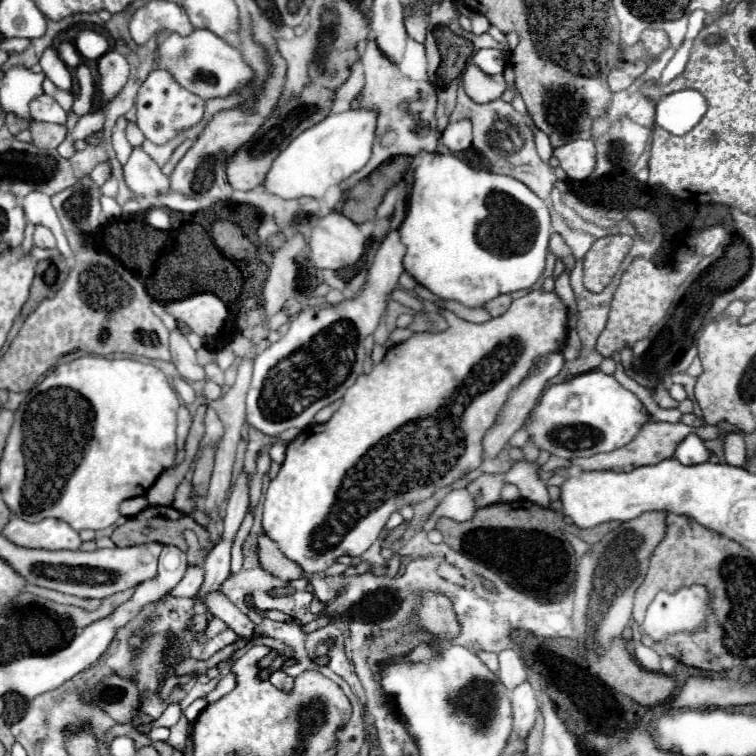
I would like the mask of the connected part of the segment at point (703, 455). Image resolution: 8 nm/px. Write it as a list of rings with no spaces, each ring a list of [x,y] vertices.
[[[689,434],[675,452],[675,458],[685,464],[685,466],[693,466],[693,464],[703,464],[709,460],[709,450],[705,448],[703,440],[697,434]]]

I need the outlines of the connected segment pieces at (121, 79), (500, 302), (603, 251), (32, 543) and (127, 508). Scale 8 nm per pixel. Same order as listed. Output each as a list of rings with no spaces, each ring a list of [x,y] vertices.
[[[115,50],[105,52],[99,58],[99,76],[101,76],[101,82],[97,84],[97,90],[105,102],[111,102],[121,92],[129,76],[129,64],[125,56]]]
[[[509,294],[497,296],[497,298],[493,298],[493,300],[489,300],[489,302],[485,304],[485,310],[487,310],[491,316],[501,316],[501,314],[509,308],[511,300],[513,300],[513,298],[511,298]]]
[[[605,236],[593,242],[591,250],[583,260],[585,288],[591,292],[601,292],[615,276],[619,264],[625,258],[625,248],[615,242],[617,236]]]
[[[11,518],[3,528],[3,536],[23,548],[45,550],[79,550],[83,544],[79,532],[57,518],[45,518],[39,524],[29,524],[21,518]]]
[[[137,496],[137,498],[129,498],[129,500],[125,500],[125,502],[121,504],[119,510],[121,510],[123,516],[131,518],[131,516],[135,516],[137,512],[141,512],[145,506],[147,506],[147,498],[145,498],[145,496]]]

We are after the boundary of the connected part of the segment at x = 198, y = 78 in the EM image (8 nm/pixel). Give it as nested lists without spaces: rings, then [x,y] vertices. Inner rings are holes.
[[[193,30],[185,38],[179,34],[171,34],[163,42],[159,42],[157,58],[159,64],[167,68],[181,86],[185,86],[189,92],[197,94],[203,100],[237,94],[255,76],[253,68],[243,60],[239,50],[235,50],[233,46],[229,46],[225,40],[221,40],[209,30]]]

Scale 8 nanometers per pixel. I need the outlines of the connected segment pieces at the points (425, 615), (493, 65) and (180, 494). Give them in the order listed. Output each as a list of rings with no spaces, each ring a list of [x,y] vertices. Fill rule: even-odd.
[[[429,592],[423,596],[423,608],[419,612],[419,622],[433,636],[445,636],[451,640],[459,632],[459,624],[455,620],[451,602],[443,594],[431,594]]]
[[[483,48],[483,50],[475,52],[471,62],[477,64],[485,74],[501,74],[503,68],[505,68],[503,52],[501,50],[493,50],[493,48]]]
[[[183,482],[181,486],[179,486],[179,490],[177,490],[177,494],[175,494],[175,500],[173,500],[173,504],[175,504],[175,508],[179,510],[179,512],[191,512],[193,508],[195,508],[195,498],[193,498],[193,492],[191,492],[191,484],[189,482]]]

